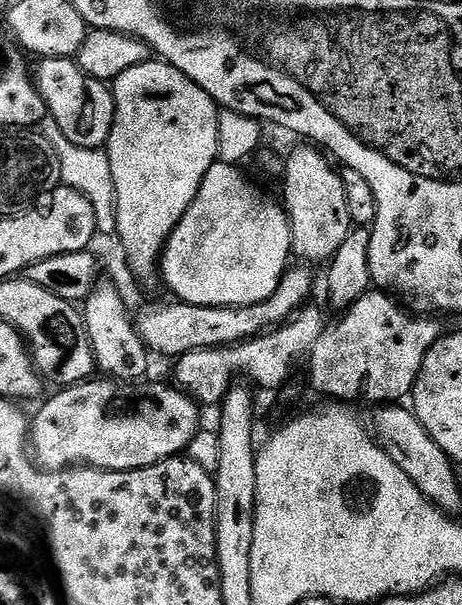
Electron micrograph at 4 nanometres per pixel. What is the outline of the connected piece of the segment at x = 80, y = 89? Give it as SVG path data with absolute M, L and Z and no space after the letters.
M47 57L39 60L38 73L36 69L36 84L38 93L44 99L49 117L56 119L60 131L68 135L68 143L76 143L76 147L101 149L110 140L114 131L114 90L100 79L92 79L79 67L77 60L69 57Z

